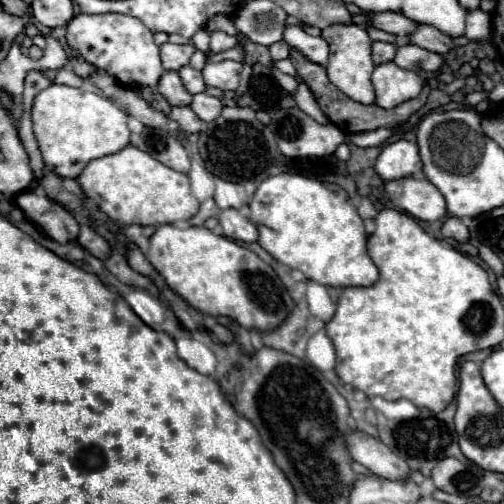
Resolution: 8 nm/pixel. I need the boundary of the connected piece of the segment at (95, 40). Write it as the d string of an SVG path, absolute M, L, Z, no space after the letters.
M105 13L105 15L75 15L67 25L67 43L85 61L111 73L127 87L157 87L163 73L159 59L159 47L153 41L153 33L135 17Z

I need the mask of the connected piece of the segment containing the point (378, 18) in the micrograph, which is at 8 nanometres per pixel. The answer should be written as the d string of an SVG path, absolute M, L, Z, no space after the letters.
M391 11L369 13L369 19L371 19L373 27L383 29L383 31L393 33L393 35L399 35L399 37L407 37L407 35L415 33L415 29L417 29L417 23L401 13L391 13Z

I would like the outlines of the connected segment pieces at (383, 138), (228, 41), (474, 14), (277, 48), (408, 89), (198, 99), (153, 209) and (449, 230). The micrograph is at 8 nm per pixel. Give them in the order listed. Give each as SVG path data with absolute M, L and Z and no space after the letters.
M381 127L375 131L367 131L367 133L351 133L349 143L357 147L377 147L377 145L385 145L389 137L391 137L391 131Z
M213 31L211 33L211 53L221 53L227 51L231 47L235 47L239 41L233 35L227 35L223 31Z
M467 11L465 37L469 41L489 41L491 39L491 15L477 11Z
M277 41L269 47L269 53L271 53L271 59L273 61L279 61L279 59L287 59L289 57L289 45L285 41Z
M387 61L387 65L375 67L373 85L377 95L375 103L383 109L391 109L417 97L425 85L425 79L417 71L401 69L393 61Z
M199 93L199 95L193 95L193 103L191 103L191 109L195 111L195 115L203 121L213 121L215 117L219 117L221 109L223 109L223 103L221 99L217 97L211 97L207 93Z
M127 145L115 155L91 161L77 177L81 191L121 227L127 225L165 225L189 221L199 211L199 201L191 193L189 177L153 159L149 153Z
M447 217L445 223L441 225L441 233L443 233L443 237L453 237L461 243L469 239L469 229L457 217Z

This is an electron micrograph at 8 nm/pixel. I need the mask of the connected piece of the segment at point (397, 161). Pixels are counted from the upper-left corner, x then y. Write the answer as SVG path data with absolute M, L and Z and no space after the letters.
M405 139L385 145L375 161L375 171L383 181L395 181L403 177L423 179L423 161L417 145Z

